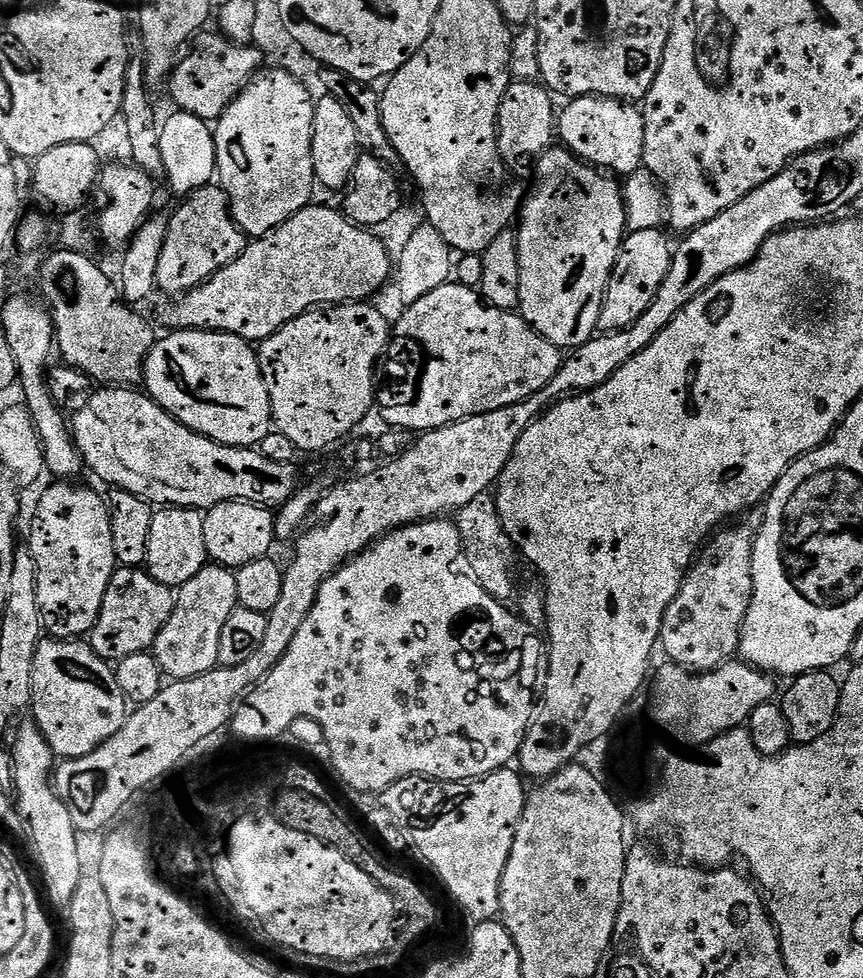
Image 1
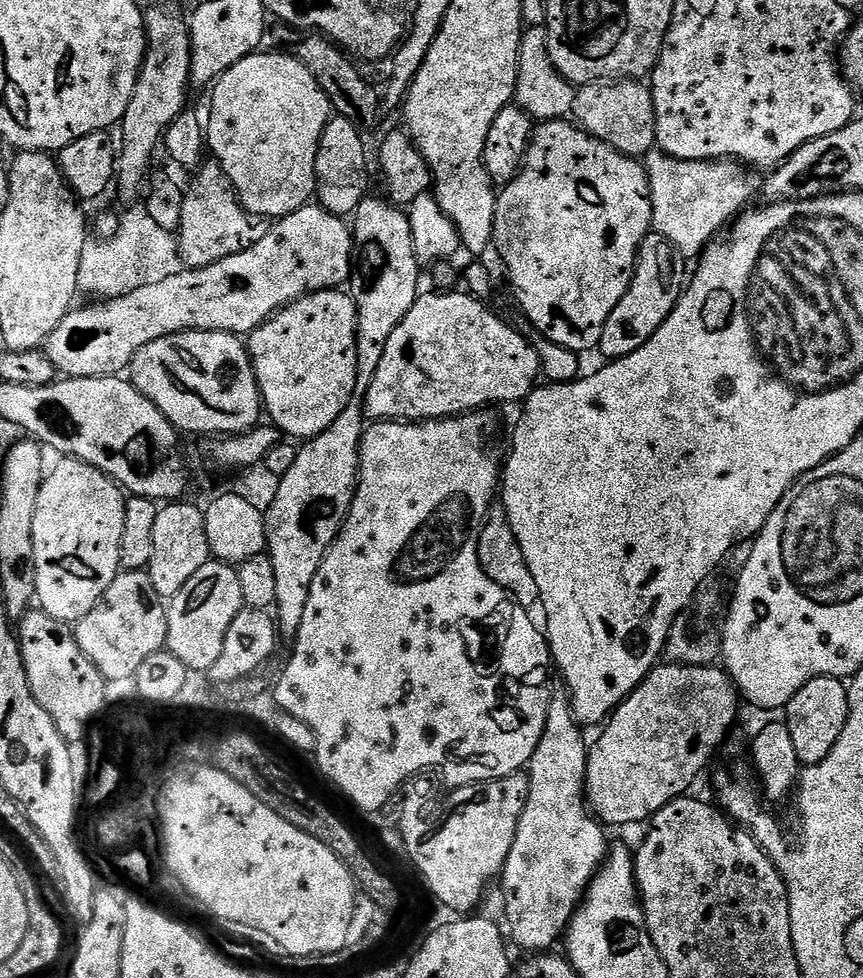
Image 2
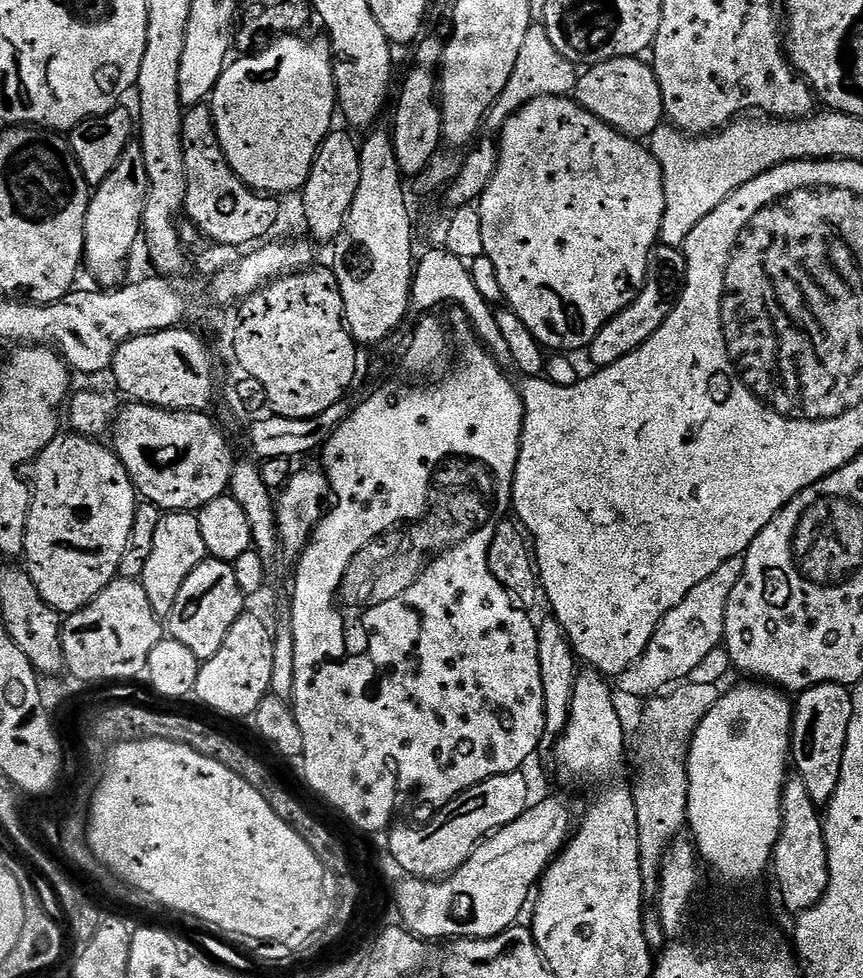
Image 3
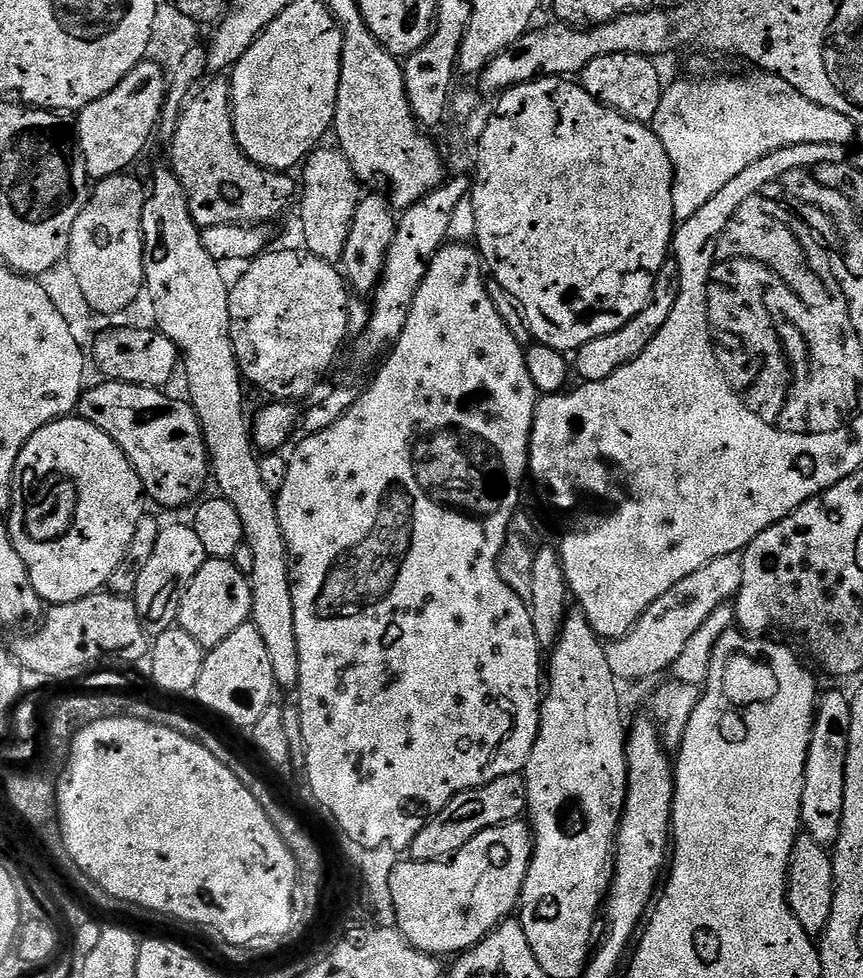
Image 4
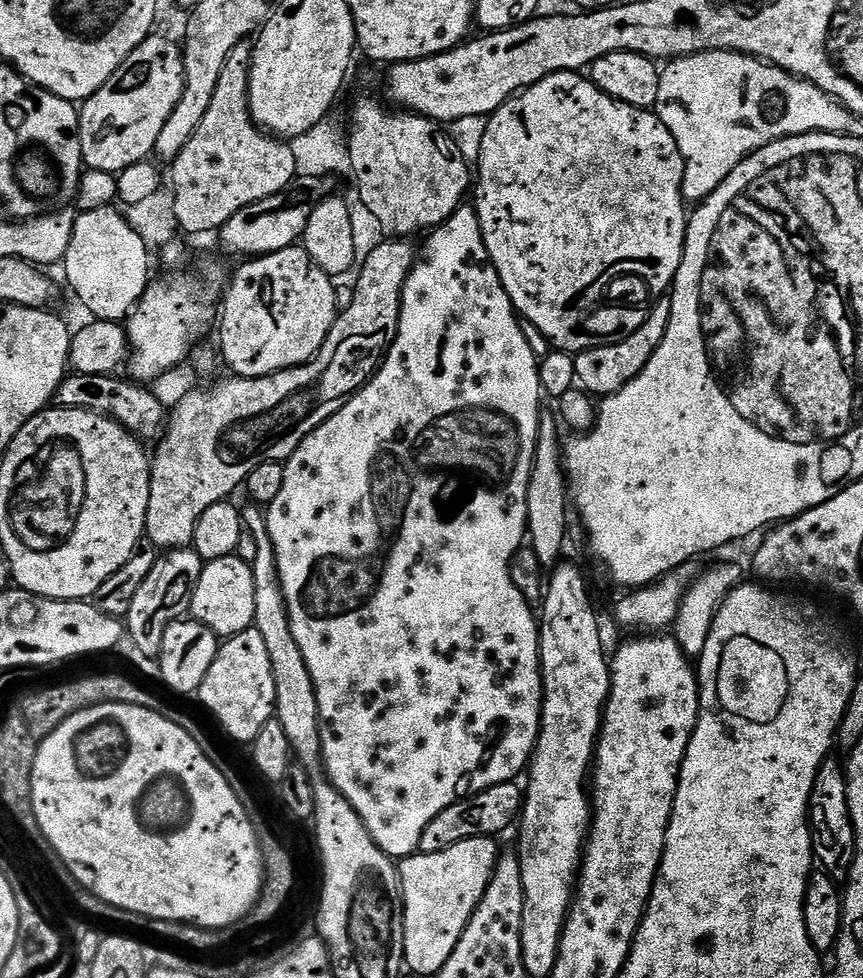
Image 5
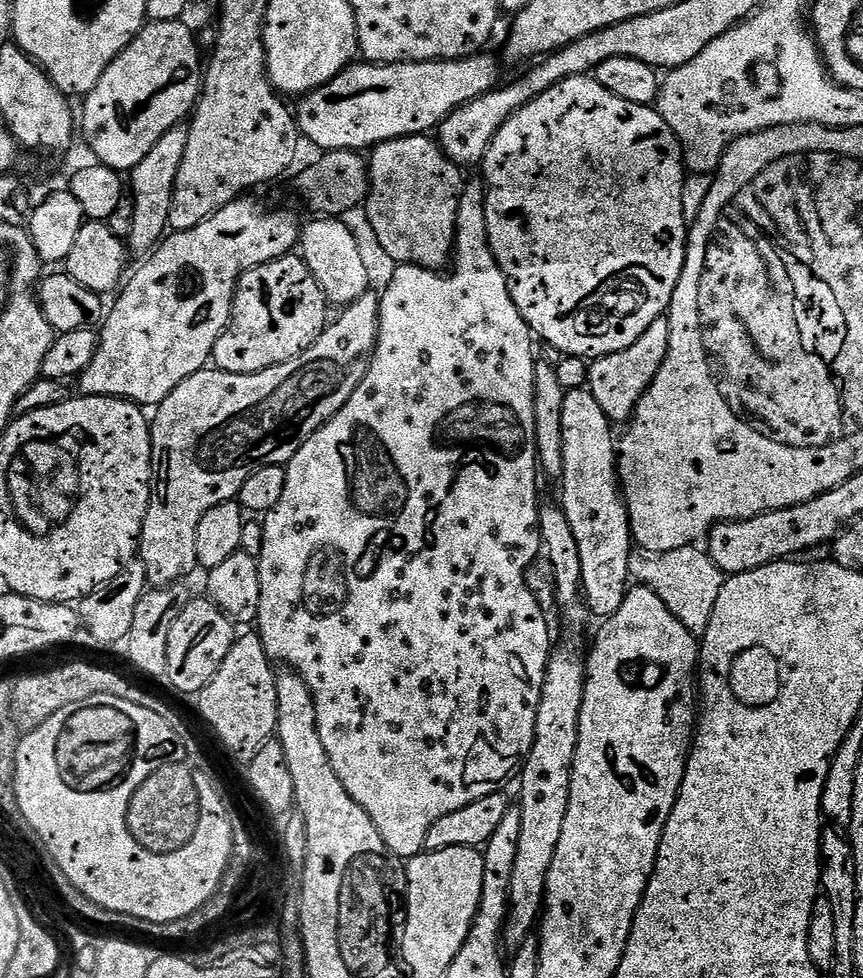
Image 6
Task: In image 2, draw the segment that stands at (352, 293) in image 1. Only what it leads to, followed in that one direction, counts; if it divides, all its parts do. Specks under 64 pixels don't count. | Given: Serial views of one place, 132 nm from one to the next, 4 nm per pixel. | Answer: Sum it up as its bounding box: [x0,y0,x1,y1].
[46,202,354,378]

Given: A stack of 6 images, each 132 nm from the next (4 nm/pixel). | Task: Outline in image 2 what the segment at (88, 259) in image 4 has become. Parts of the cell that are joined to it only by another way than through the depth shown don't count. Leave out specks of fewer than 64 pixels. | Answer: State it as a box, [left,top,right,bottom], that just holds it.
[114,4,192,202]

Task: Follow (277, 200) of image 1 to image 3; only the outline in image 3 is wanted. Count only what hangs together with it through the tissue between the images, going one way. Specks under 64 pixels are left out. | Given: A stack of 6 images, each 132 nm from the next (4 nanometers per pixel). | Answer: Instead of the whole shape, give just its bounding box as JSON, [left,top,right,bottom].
[210,34,338,198]

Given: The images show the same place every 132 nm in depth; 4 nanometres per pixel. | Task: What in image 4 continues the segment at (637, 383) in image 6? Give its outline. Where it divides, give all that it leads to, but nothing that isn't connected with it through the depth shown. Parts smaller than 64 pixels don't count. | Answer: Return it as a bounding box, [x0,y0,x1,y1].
[574,258,680,382]

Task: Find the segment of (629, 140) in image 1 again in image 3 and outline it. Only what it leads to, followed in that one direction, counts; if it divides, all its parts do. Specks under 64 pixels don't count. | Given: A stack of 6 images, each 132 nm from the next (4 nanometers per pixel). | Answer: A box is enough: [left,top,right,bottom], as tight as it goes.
[574,56,666,138]

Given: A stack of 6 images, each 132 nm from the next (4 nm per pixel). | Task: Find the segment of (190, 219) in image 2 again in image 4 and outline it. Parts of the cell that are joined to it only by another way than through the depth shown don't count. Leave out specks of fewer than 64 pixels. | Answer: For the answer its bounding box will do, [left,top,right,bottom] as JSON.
[170,78,298,230]

